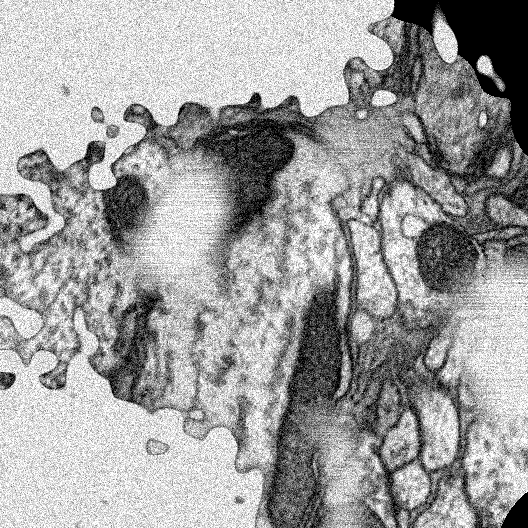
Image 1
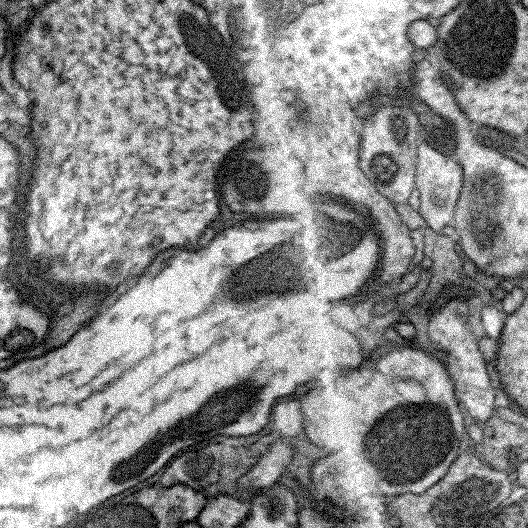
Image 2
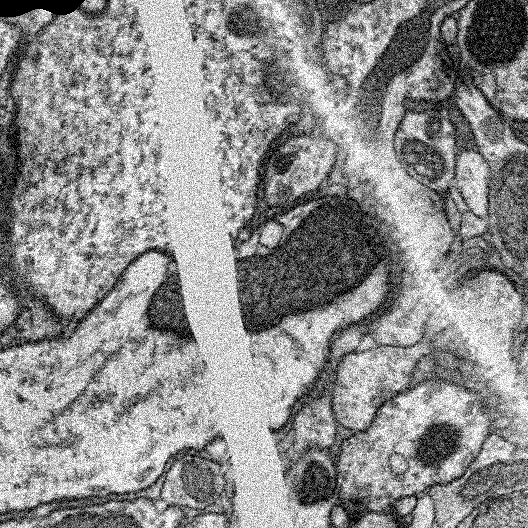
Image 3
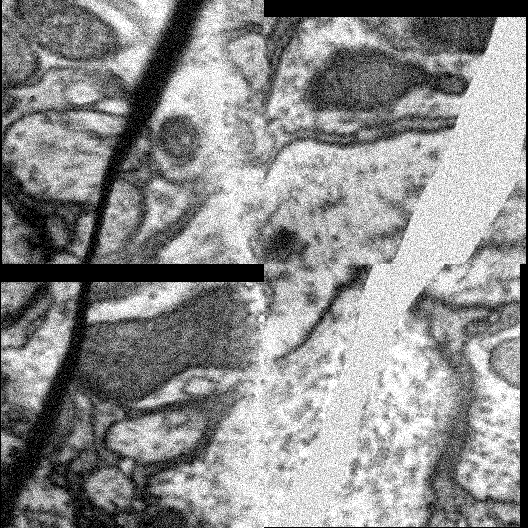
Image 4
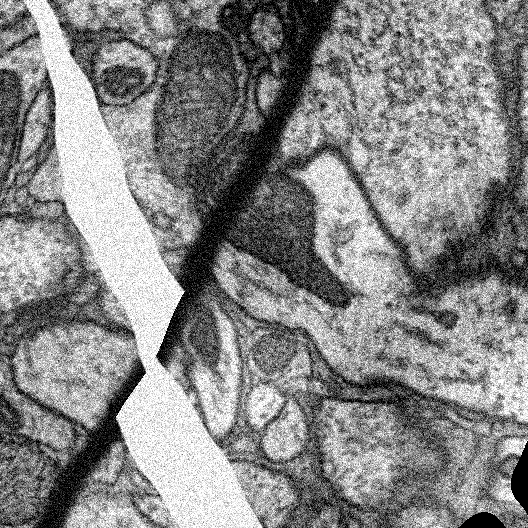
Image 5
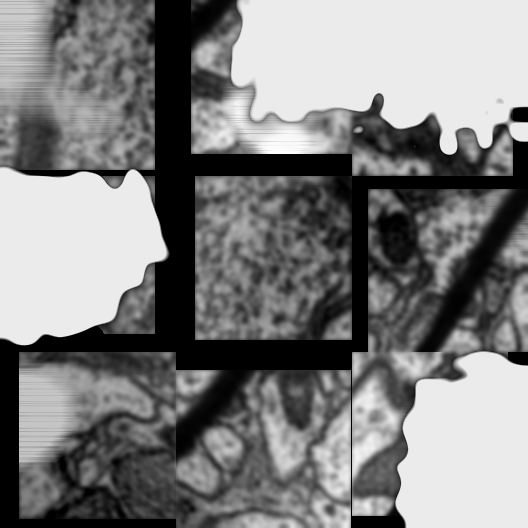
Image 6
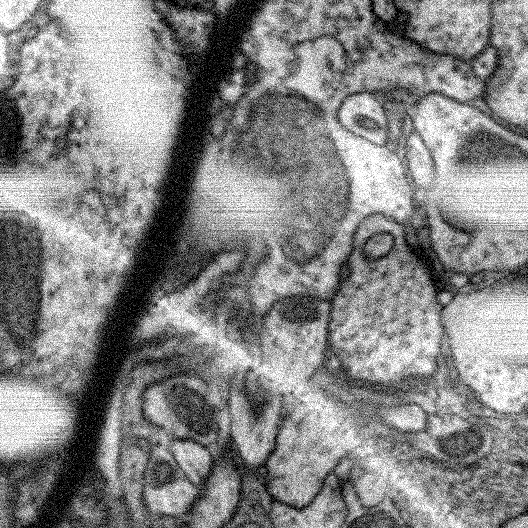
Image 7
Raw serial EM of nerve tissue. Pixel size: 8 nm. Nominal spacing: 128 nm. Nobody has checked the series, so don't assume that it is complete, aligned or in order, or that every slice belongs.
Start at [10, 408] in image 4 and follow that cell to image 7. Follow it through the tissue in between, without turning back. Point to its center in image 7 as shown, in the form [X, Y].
[364, 114]

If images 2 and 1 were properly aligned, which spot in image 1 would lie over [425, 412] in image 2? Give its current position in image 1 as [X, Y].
[433, 237]

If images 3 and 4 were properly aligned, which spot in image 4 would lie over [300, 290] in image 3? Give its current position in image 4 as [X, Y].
[148, 334]

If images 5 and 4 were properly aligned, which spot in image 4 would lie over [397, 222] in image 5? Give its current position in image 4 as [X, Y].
[344, 292]

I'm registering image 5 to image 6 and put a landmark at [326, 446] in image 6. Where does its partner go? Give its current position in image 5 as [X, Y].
[179, 360]

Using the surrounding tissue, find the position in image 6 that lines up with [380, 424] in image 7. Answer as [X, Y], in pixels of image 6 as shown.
[120, 409]

